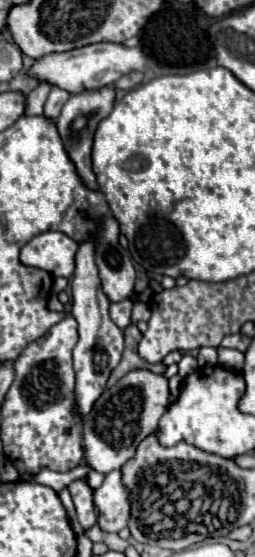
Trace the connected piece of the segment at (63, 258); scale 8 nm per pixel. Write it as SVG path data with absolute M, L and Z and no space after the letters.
M48 231L32 237L20 251L20 261L28 267L44 269L52 275L70 277L74 273L74 253L78 243L64 233Z

